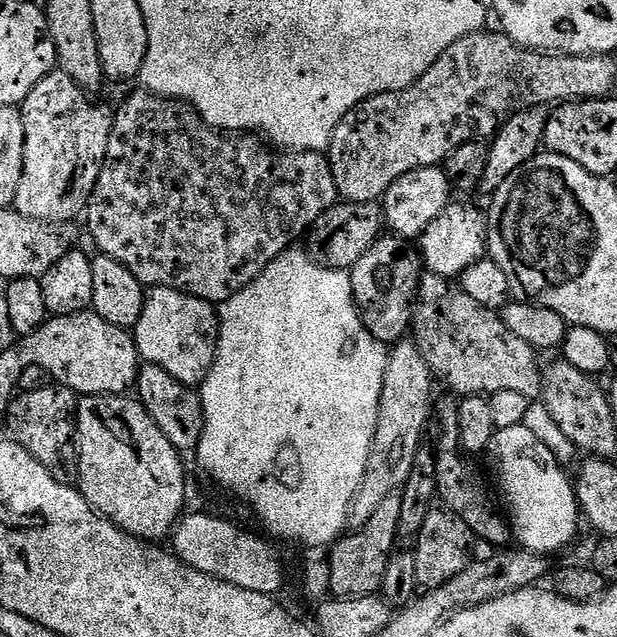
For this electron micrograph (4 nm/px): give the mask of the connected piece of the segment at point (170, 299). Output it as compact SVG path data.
M167 287L153 288L147 294L144 314L134 333L151 364L160 365L177 381L191 387L207 382L220 355L221 334L222 317L213 302Z

